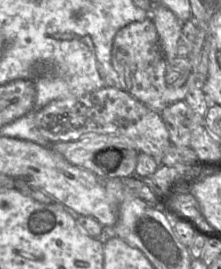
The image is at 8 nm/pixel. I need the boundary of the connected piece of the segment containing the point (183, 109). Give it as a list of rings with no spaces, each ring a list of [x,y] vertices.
[[[185,100],[167,105],[160,115],[168,131],[170,143],[175,146],[190,147],[194,129],[205,125],[204,117],[195,113]]]

